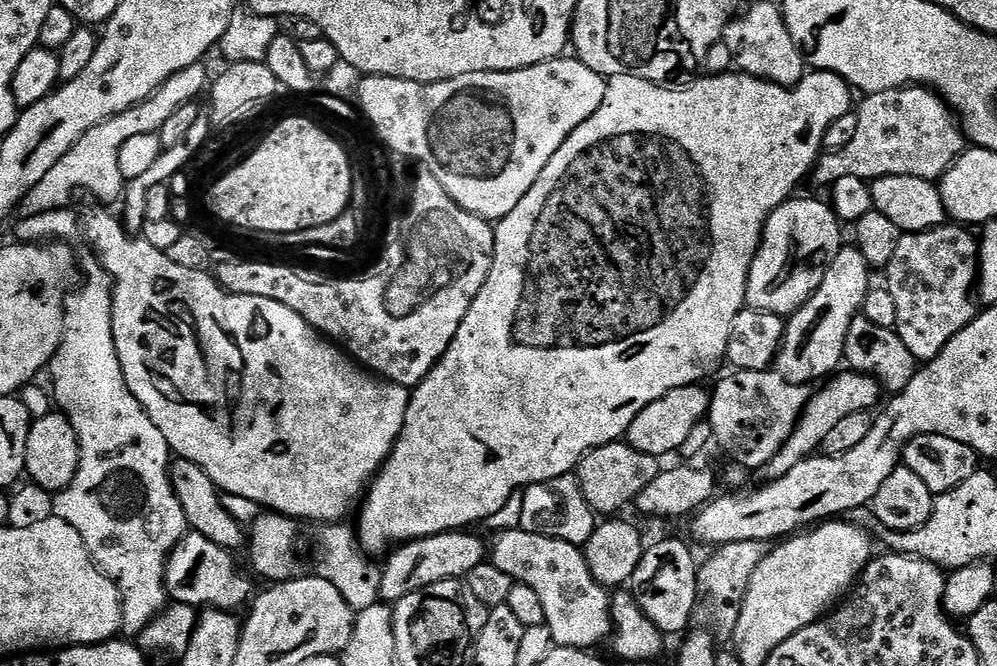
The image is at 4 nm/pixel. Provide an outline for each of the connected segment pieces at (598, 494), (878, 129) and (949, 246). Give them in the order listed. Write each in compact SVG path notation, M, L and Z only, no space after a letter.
M617 442L587 452L574 475L593 511L601 517L612 518L623 513L620 511L627 504L628 507L635 505L638 494L642 494L642 490L646 490L646 486L658 478L661 470L662 464L657 457L642 454L642 450L634 450L627 442Z
M909 86L906 88L895 88L894 90L886 90L885 92L873 92L863 97L864 101L859 101L858 111L856 117L858 118L858 131L854 133L854 139L841 151L841 152L829 152L825 151L821 155L820 159L816 162L814 169L814 180L824 186L830 186L834 182L838 182L838 178L862 178L869 182L882 178L883 176L913 176L914 178L922 178L923 180L930 180L933 182L939 181L947 172L948 167L962 155L966 150L966 137L964 135L964 129L960 127L959 119L955 112L932 91L931 88L925 88L923 86Z
M945 222L939 228L925 232L905 232L898 242L898 250L894 250L894 258L890 258L888 263L886 286L890 294L894 294L894 306L898 309L896 333L902 338L902 342L906 342L906 350L910 350L910 354L918 362L927 362L942 354L946 342L950 342L954 334L966 330L966 326L970 326L970 322L978 314L974 289L978 284L980 270L980 245L977 237L972 237L968 232L971 231L967 227L957 226L952 222Z

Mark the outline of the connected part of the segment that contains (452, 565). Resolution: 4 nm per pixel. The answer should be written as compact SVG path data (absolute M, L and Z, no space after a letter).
M475 531L443 532L427 536L421 540L401 543L387 557L387 559L389 558L388 565L386 563L383 565L380 577L381 601L395 602L401 600L406 598L406 594L414 594L426 586L434 586L434 582L467 578L470 570L474 570L474 566L485 563L486 560L486 544L484 548L483 542L472 532Z

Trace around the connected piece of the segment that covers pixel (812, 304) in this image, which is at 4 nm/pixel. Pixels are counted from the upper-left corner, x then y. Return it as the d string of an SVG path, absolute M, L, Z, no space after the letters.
M855 246L841 247L826 270L826 278L822 278L822 286L818 286L816 293L787 321L784 341L776 356L775 371L790 382L811 385L812 380L823 381L841 367L850 322L861 315L870 287L868 275L870 269L860 251Z

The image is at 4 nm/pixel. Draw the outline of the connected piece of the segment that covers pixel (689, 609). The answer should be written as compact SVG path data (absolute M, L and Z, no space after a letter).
M660 540L645 547L638 570L634 570L630 581L630 595L636 599L642 614L646 614L660 632L683 633L693 623L692 615L696 612L698 600L697 569L698 559L680 540Z

